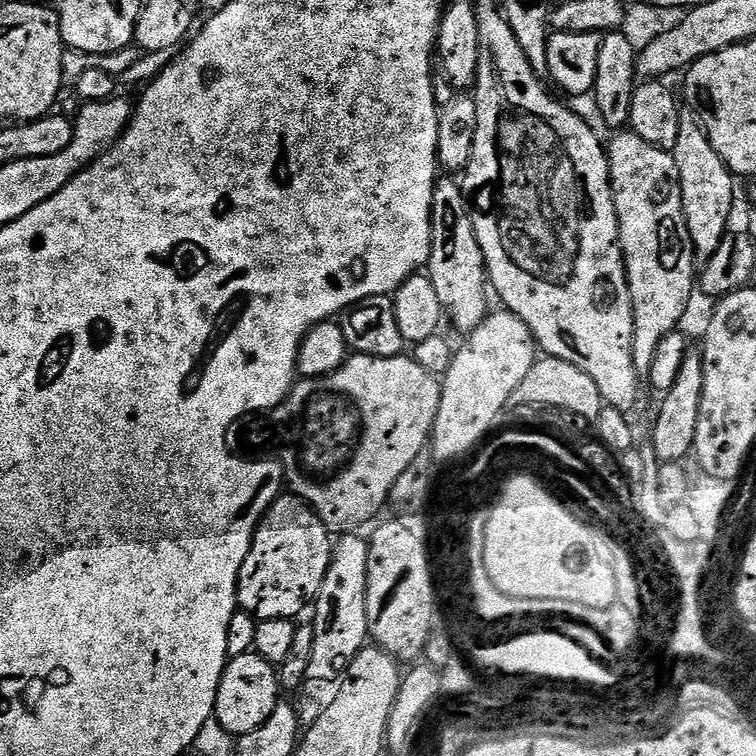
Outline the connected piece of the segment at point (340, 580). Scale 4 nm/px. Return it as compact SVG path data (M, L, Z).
M344 534L335 541L322 590L315 598L316 613L310 617L314 630L314 655L310 658L307 678L341 679L354 658L369 643L366 614L368 542L363 535L356 535L360 534Z

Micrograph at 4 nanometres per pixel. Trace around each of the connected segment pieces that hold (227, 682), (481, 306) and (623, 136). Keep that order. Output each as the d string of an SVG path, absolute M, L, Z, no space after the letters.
M255 651L241 656L233 656L224 665L222 682L218 686L216 711L214 718L226 730L237 738L250 734L250 730L258 730L274 714L276 705L281 703L282 689L277 669L270 662L256 655Z
M441 177L435 186L431 256L426 265L426 274L437 291L441 307L444 307L447 313L450 312L453 324L462 331L461 333L467 334L483 322L490 310L487 268L477 236L474 234L472 217L464 193L455 179L444 177Z
M620 130L613 136L616 137L612 141L607 141L606 151L612 179L612 197L620 223L620 249L624 251L624 269L628 275L634 314L632 357L637 376L646 378L650 374L650 362L654 362L654 350L658 350L658 342L662 342L666 334L681 327L680 319L692 300L692 288L694 292L698 284L698 261L686 226L680 175L672 153L664 152L658 146L650 146L650 142L638 138L638 134L631 130Z

